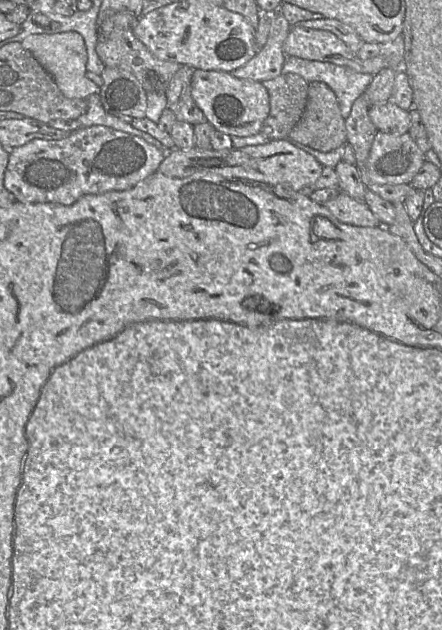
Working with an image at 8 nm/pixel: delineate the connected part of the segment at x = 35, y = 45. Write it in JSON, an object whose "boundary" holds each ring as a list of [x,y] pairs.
{"boundary":[[[78,32],[31,34],[25,37],[21,44],[52,75],[66,98],[87,99],[90,95],[99,92],[99,87],[86,77],[87,51],[84,39]]]}

